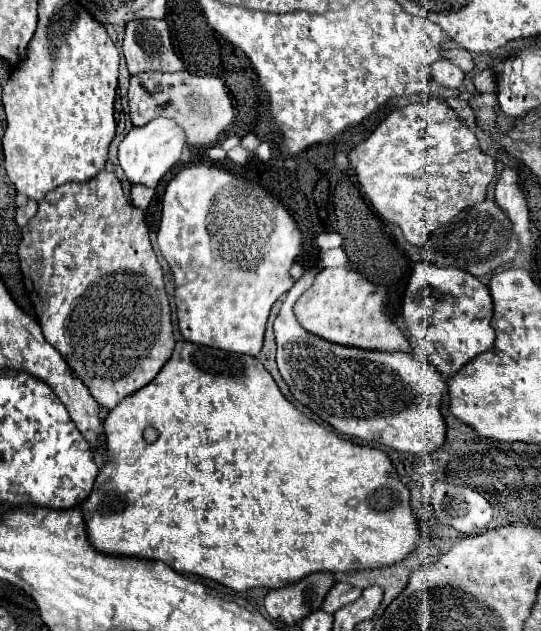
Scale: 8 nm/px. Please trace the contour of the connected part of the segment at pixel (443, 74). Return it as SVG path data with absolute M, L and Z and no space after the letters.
M437 61L433 65L433 79L443 87L461 87L465 73L449 61Z

